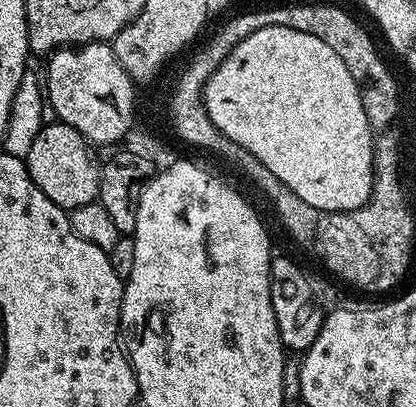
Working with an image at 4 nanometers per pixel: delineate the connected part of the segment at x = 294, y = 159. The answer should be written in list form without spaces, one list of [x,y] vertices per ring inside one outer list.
[[[280,25],[248,33],[206,80],[202,104],[221,135],[255,155],[300,201],[325,211],[355,211],[370,200],[376,132],[364,113],[362,90],[348,73],[348,65],[320,37]]]

